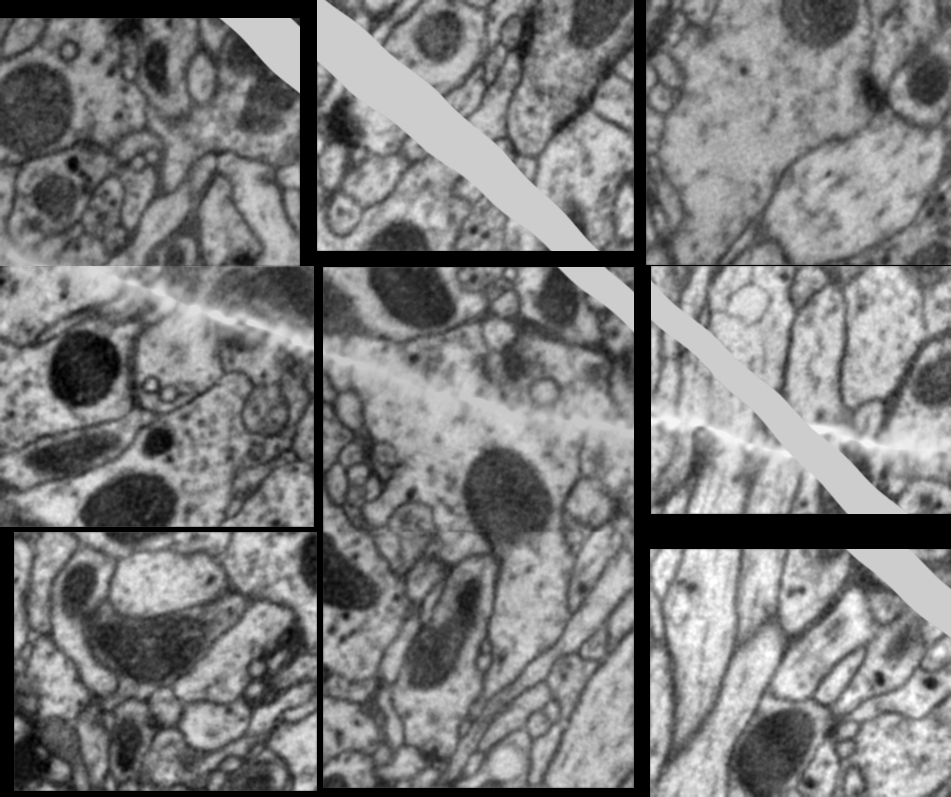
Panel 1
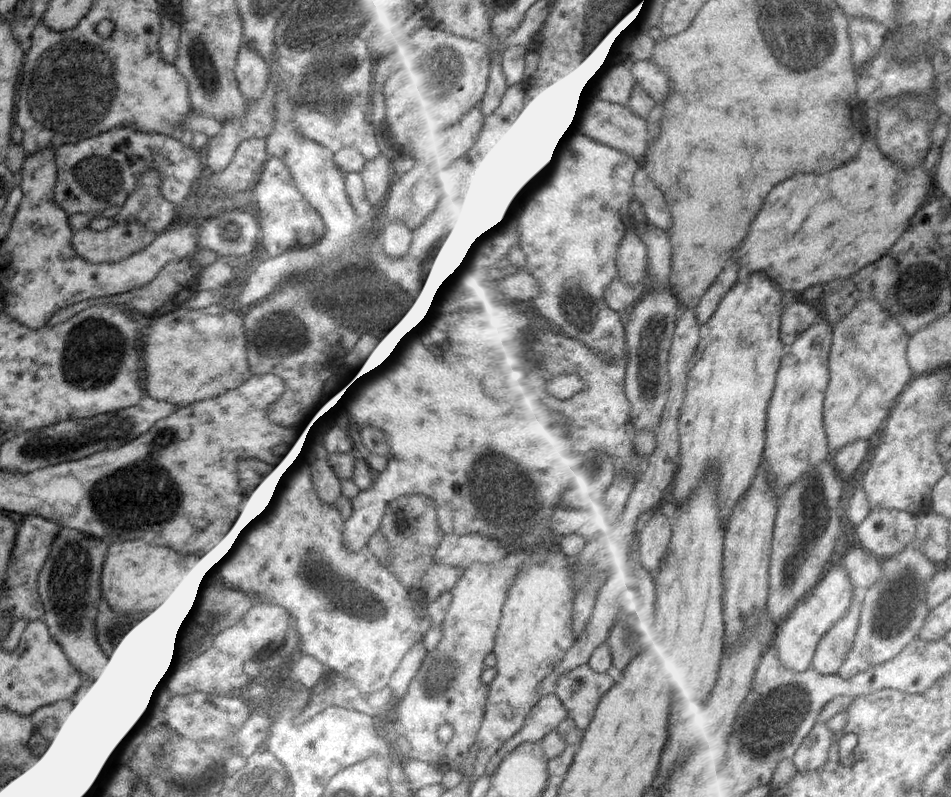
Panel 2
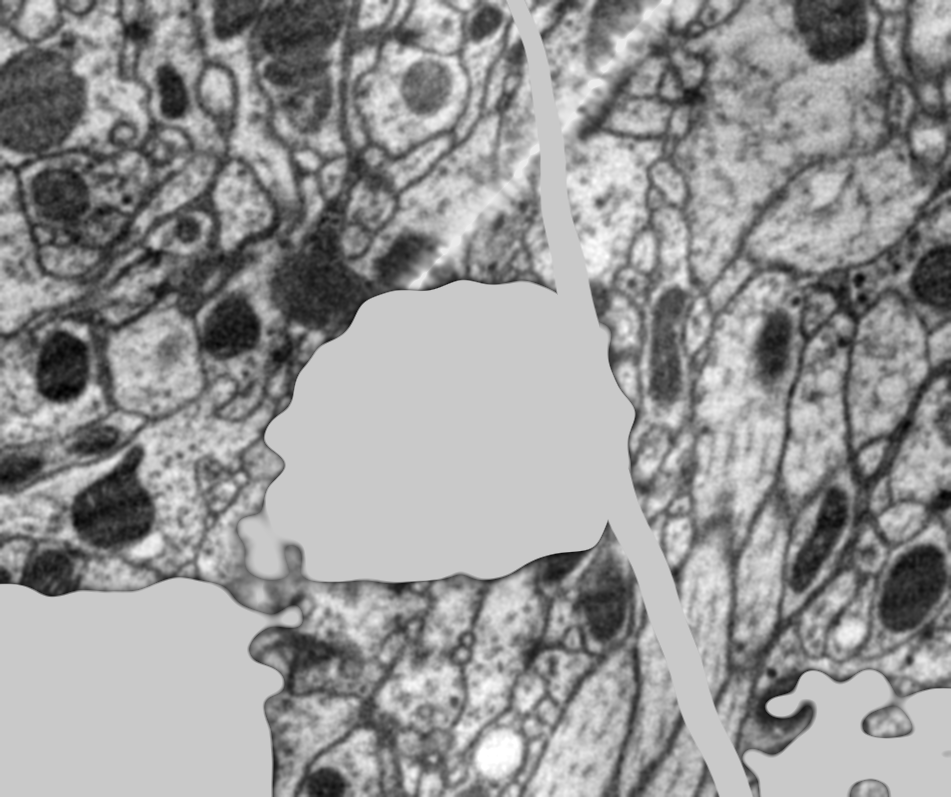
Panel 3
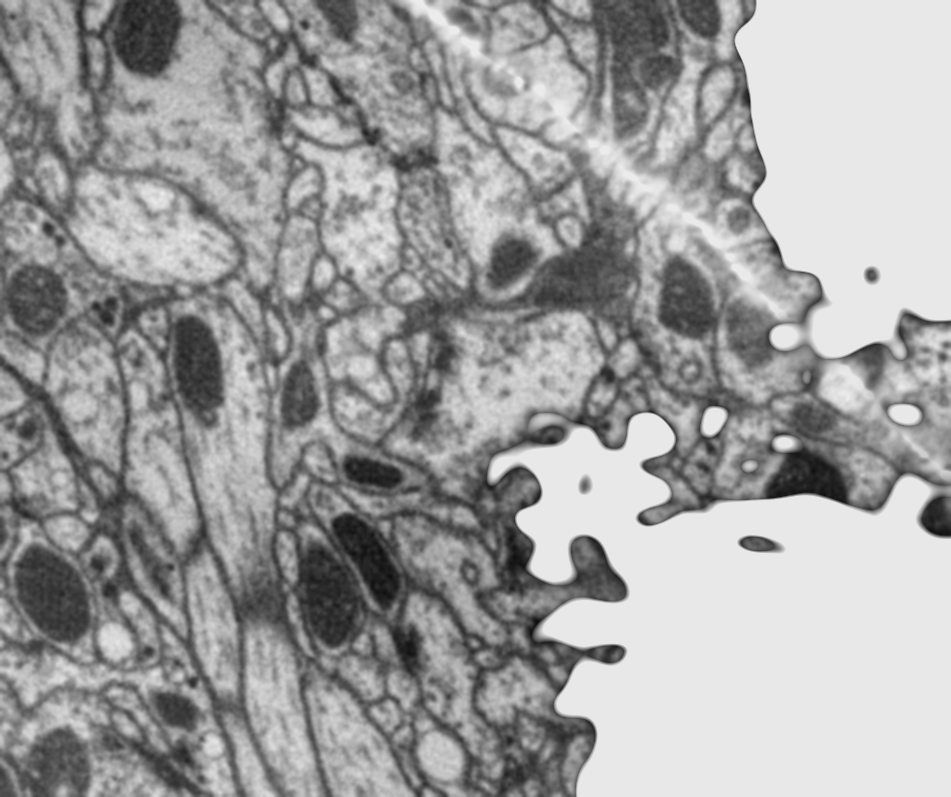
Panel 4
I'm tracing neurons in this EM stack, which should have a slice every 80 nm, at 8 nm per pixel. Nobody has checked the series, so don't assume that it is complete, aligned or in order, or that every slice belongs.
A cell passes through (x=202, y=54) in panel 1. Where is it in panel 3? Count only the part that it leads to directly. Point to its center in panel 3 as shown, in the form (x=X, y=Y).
(x=217, y=92)

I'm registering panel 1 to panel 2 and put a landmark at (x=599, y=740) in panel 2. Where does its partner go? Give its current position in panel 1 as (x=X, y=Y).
(x=585, y=728)

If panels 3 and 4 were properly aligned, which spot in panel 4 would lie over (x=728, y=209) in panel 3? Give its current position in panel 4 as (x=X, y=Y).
(x=242, y=219)

